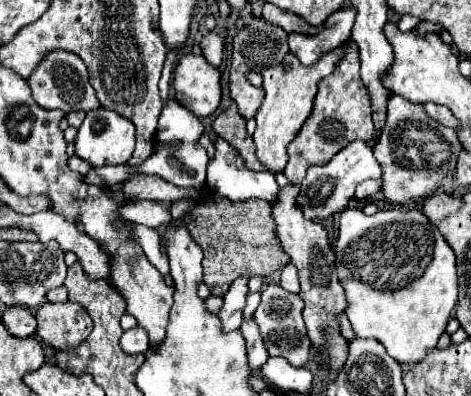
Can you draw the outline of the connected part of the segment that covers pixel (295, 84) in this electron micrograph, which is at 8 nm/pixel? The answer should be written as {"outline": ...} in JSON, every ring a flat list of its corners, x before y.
{"outline":[[339,47,339,49,333,49,331,53,325,53,313,65,303,65,293,53,287,53,283,63,279,63,277,67,261,71,263,89,267,95,265,95,263,107,259,109,259,113,255,117,257,119,257,131,253,133,253,141,255,141,257,161,273,175,277,175,285,169,287,147,295,139,295,135,299,133,299,129,303,127,303,123,307,121,307,117,313,111,313,101,317,95,317,83,335,69,337,61,343,57,343,49,345,47]]}

